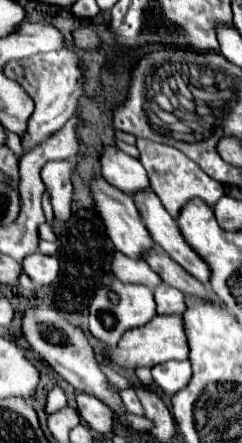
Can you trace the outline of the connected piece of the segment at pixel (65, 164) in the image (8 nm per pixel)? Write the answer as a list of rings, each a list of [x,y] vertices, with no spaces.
[[[49,161],[41,169],[41,179],[47,187],[57,221],[67,221],[71,215],[71,195],[73,195],[71,169],[73,167],[75,167],[73,161]]]

